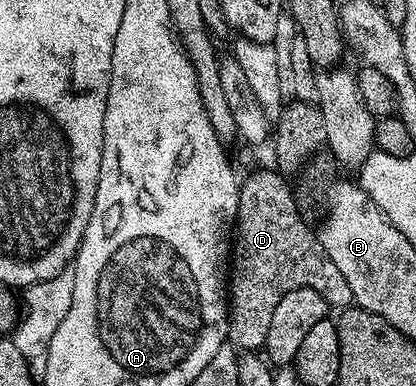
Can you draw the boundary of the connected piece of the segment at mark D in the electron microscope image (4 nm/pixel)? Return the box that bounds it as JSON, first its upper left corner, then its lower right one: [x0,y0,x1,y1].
[228,170,352,350]

